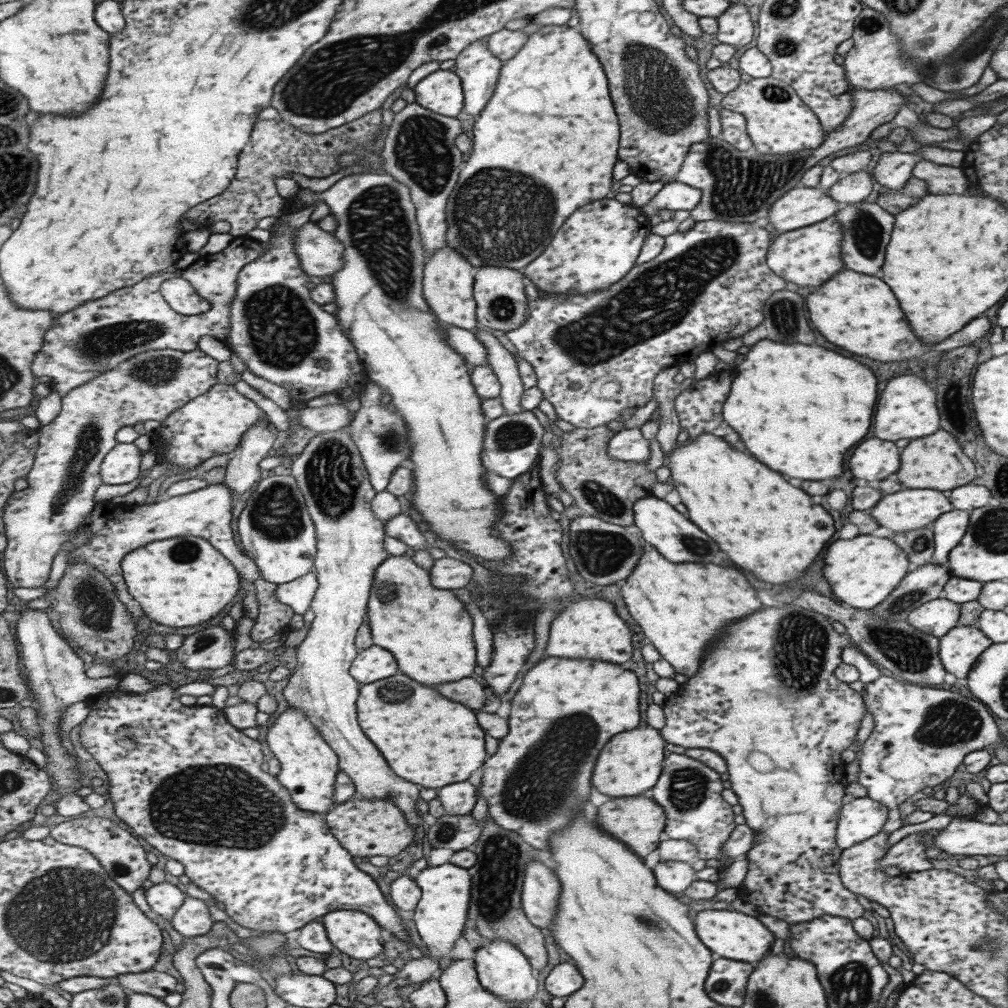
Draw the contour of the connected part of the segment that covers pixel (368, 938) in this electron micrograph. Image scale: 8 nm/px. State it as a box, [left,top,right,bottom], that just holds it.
[322,910,387,960]

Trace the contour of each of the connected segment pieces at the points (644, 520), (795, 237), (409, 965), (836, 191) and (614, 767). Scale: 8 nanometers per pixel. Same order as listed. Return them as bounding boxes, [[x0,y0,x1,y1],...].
[[632,495,717,563],[766,215,844,290],[399,862,474,984],[825,168,873,205],[592,726,665,798]]

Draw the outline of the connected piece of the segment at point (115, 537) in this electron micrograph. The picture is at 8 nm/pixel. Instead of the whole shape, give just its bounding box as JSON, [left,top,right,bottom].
[68,483,264,622]

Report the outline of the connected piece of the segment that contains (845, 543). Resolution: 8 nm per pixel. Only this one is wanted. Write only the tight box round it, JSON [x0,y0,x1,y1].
[823,534,909,610]

